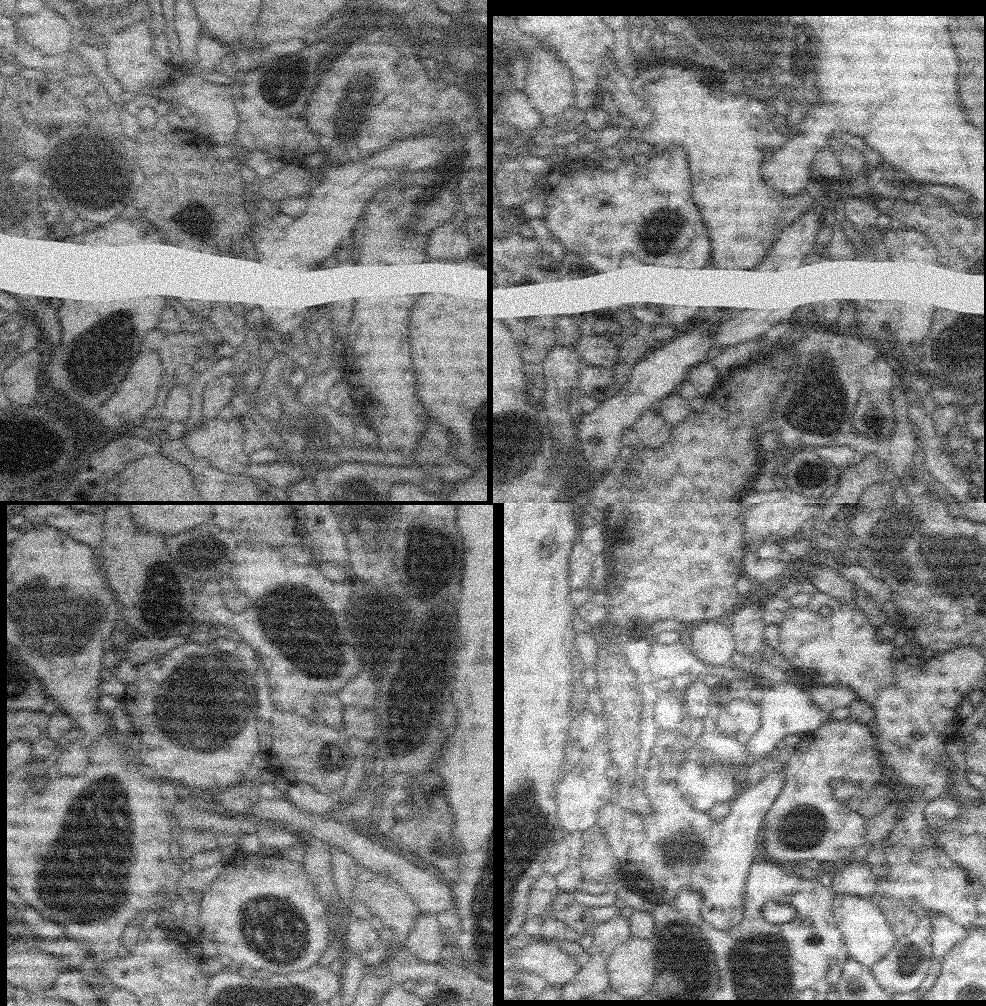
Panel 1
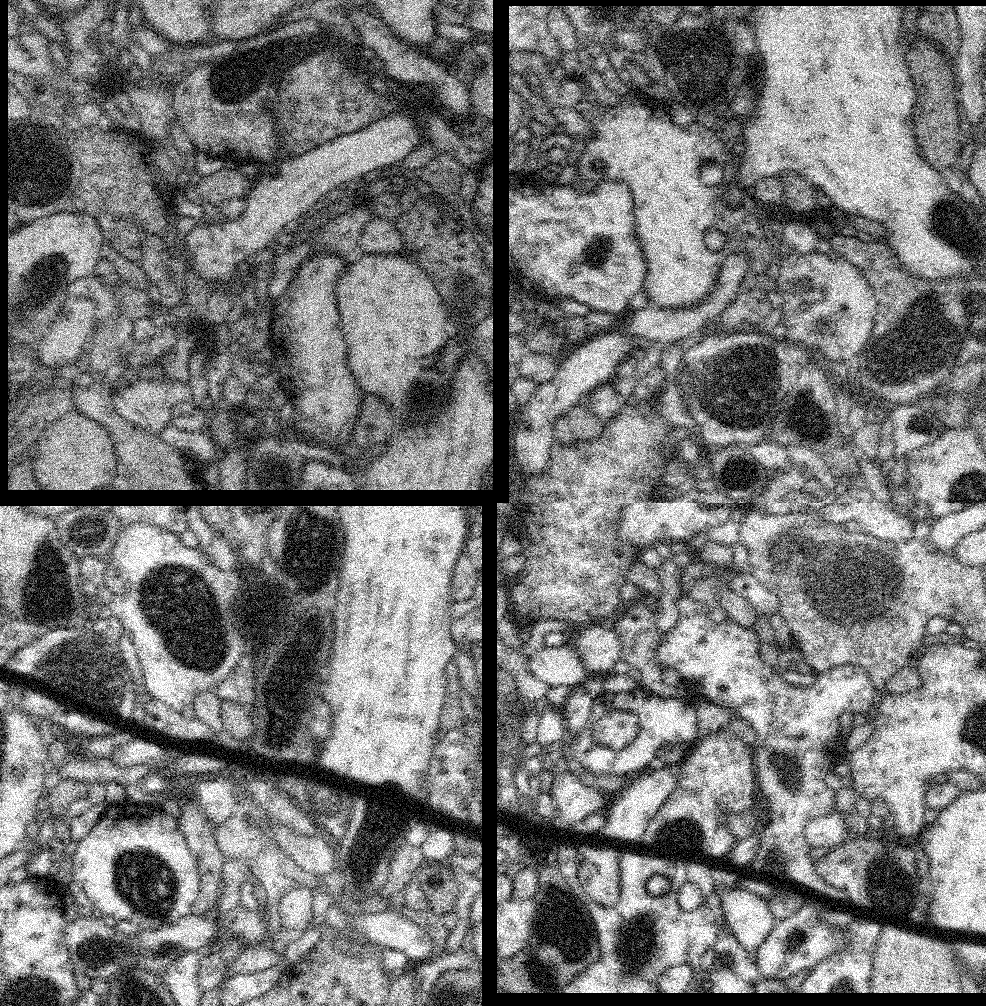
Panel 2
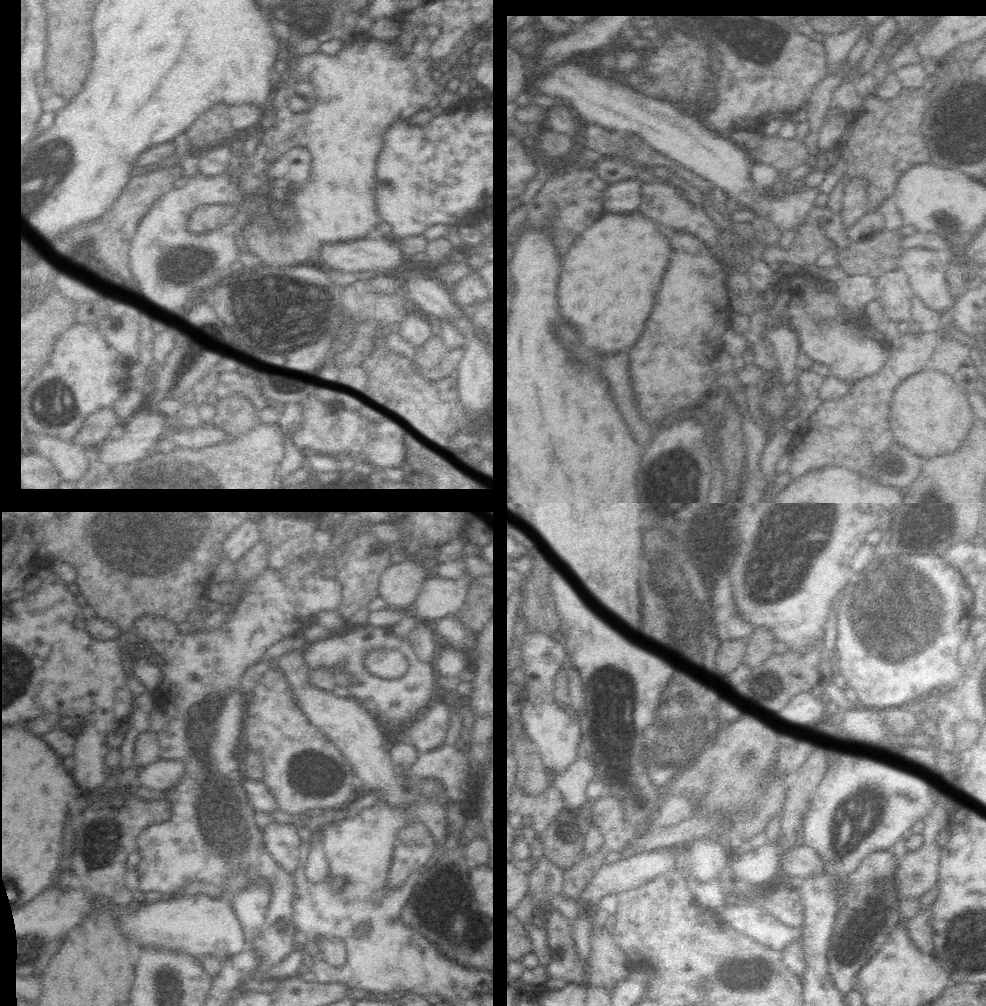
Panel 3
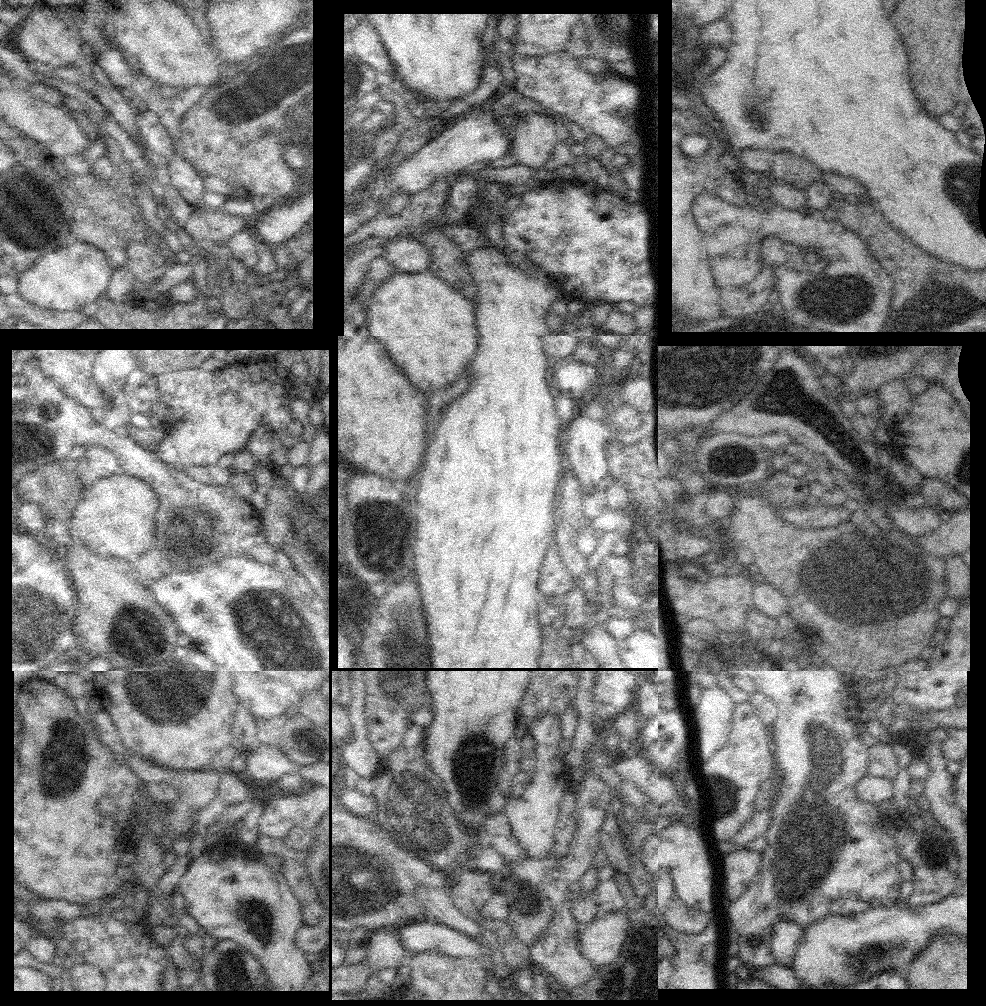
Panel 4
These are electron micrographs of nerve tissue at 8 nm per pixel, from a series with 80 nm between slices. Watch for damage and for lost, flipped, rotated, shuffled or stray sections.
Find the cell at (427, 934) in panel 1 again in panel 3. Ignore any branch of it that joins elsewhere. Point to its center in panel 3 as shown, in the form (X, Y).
(707, 860)

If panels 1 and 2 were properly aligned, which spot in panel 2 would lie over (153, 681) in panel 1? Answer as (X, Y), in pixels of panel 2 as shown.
(28, 665)

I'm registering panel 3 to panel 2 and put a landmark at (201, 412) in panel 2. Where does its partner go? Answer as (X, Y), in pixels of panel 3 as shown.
(799, 369)

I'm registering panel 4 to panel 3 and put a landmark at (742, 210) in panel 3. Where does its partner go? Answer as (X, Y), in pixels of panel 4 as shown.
(263, 272)

